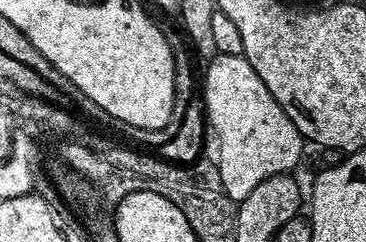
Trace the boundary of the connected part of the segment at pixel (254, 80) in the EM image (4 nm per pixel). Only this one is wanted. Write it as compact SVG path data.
M217 55L207 67L202 94L206 119L220 146L218 166L225 196L239 201L266 177L295 172L306 140L243 55Z

